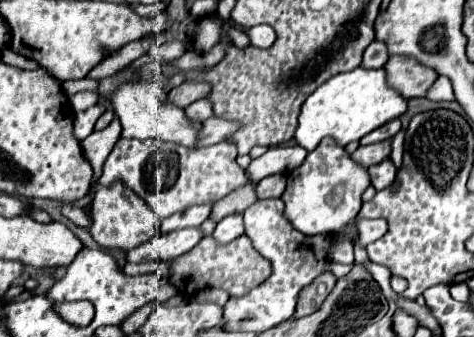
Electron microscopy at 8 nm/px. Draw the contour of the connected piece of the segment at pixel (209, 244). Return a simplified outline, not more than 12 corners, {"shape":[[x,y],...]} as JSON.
{"shape":[[247,235],[203,237],[173,261],[183,295],[223,287],[239,297],[271,275]]}

